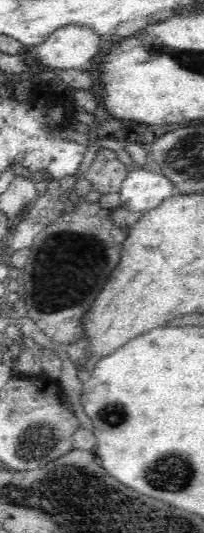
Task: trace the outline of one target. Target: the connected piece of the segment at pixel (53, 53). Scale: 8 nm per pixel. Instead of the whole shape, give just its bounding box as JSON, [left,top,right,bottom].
[37,24,103,69]

